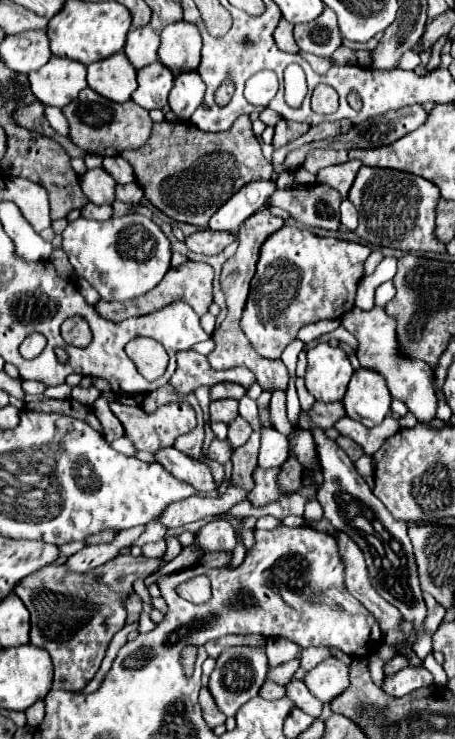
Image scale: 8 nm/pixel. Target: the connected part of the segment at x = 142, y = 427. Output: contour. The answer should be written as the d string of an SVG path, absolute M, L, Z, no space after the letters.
M109 401L109 407L117 415L117 419L123 423L125 437L131 439L139 451L157 453L165 447L173 447L173 443L179 435L193 431L197 425L195 411L189 403L167 403L167 405L159 407L155 413L145 413L141 407L129 407L129 405L123 405L119 401Z

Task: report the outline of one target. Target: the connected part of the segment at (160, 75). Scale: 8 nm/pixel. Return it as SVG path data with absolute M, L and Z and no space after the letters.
M159 61L137 71L139 87L133 93L133 101L145 109L163 109L167 95L173 87L173 73Z

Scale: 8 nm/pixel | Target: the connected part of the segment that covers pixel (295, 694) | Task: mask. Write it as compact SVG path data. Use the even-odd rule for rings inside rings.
M291 681L289 685L287 685L287 697L301 709L301 711L305 711L305 713L309 713L309 715L313 715L313 717L321 717L321 709L323 709L323 703L321 701L317 701L317 697L313 697L311 693L309 693L309 689L305 687L305 683L301 683L301 681Z

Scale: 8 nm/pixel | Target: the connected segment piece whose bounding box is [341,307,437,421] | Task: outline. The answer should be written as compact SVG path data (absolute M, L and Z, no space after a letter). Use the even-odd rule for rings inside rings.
M355 307L349 313L345 313L345 317L341 319L341 325L357 337L357 341L359 341L357 357L359 357L361 365L379 371L387 379L391 397L401 399L419 421L435 419L437 397L433 393L431 369L423 361L411 361L411 359L405 359L399 355L393 317L389 317L383 307L373 307L371 311L361 311Z

